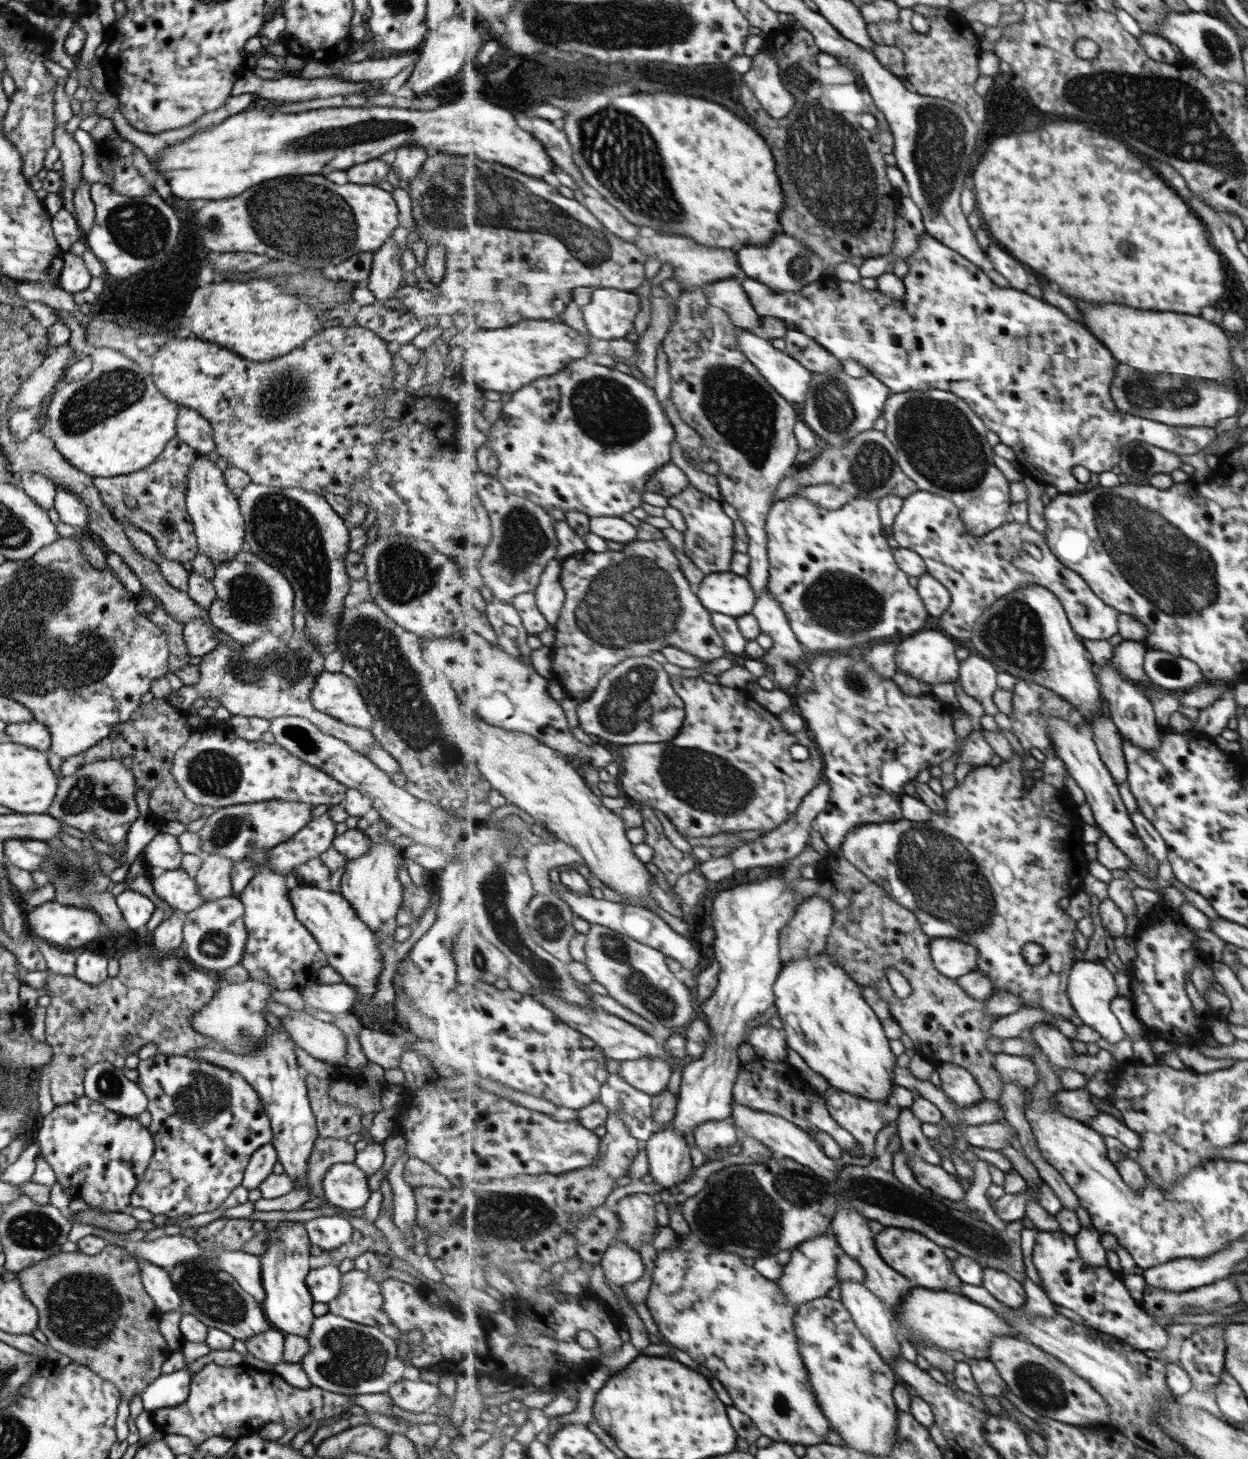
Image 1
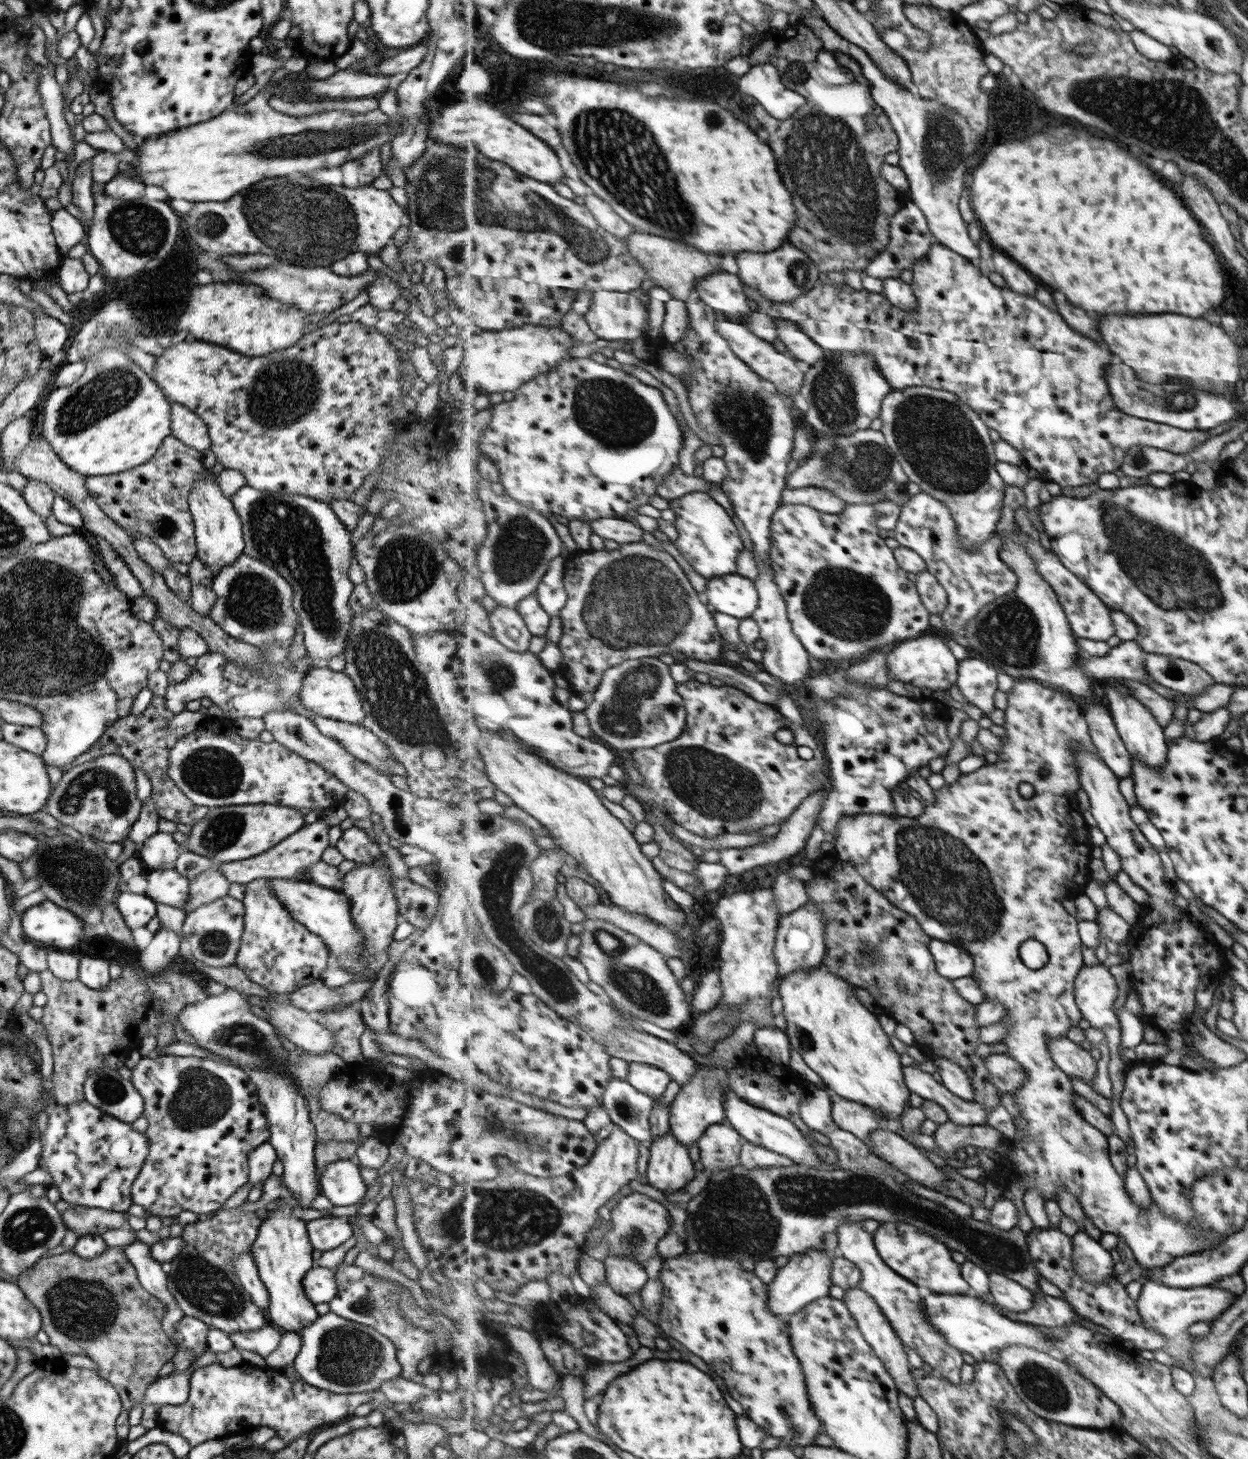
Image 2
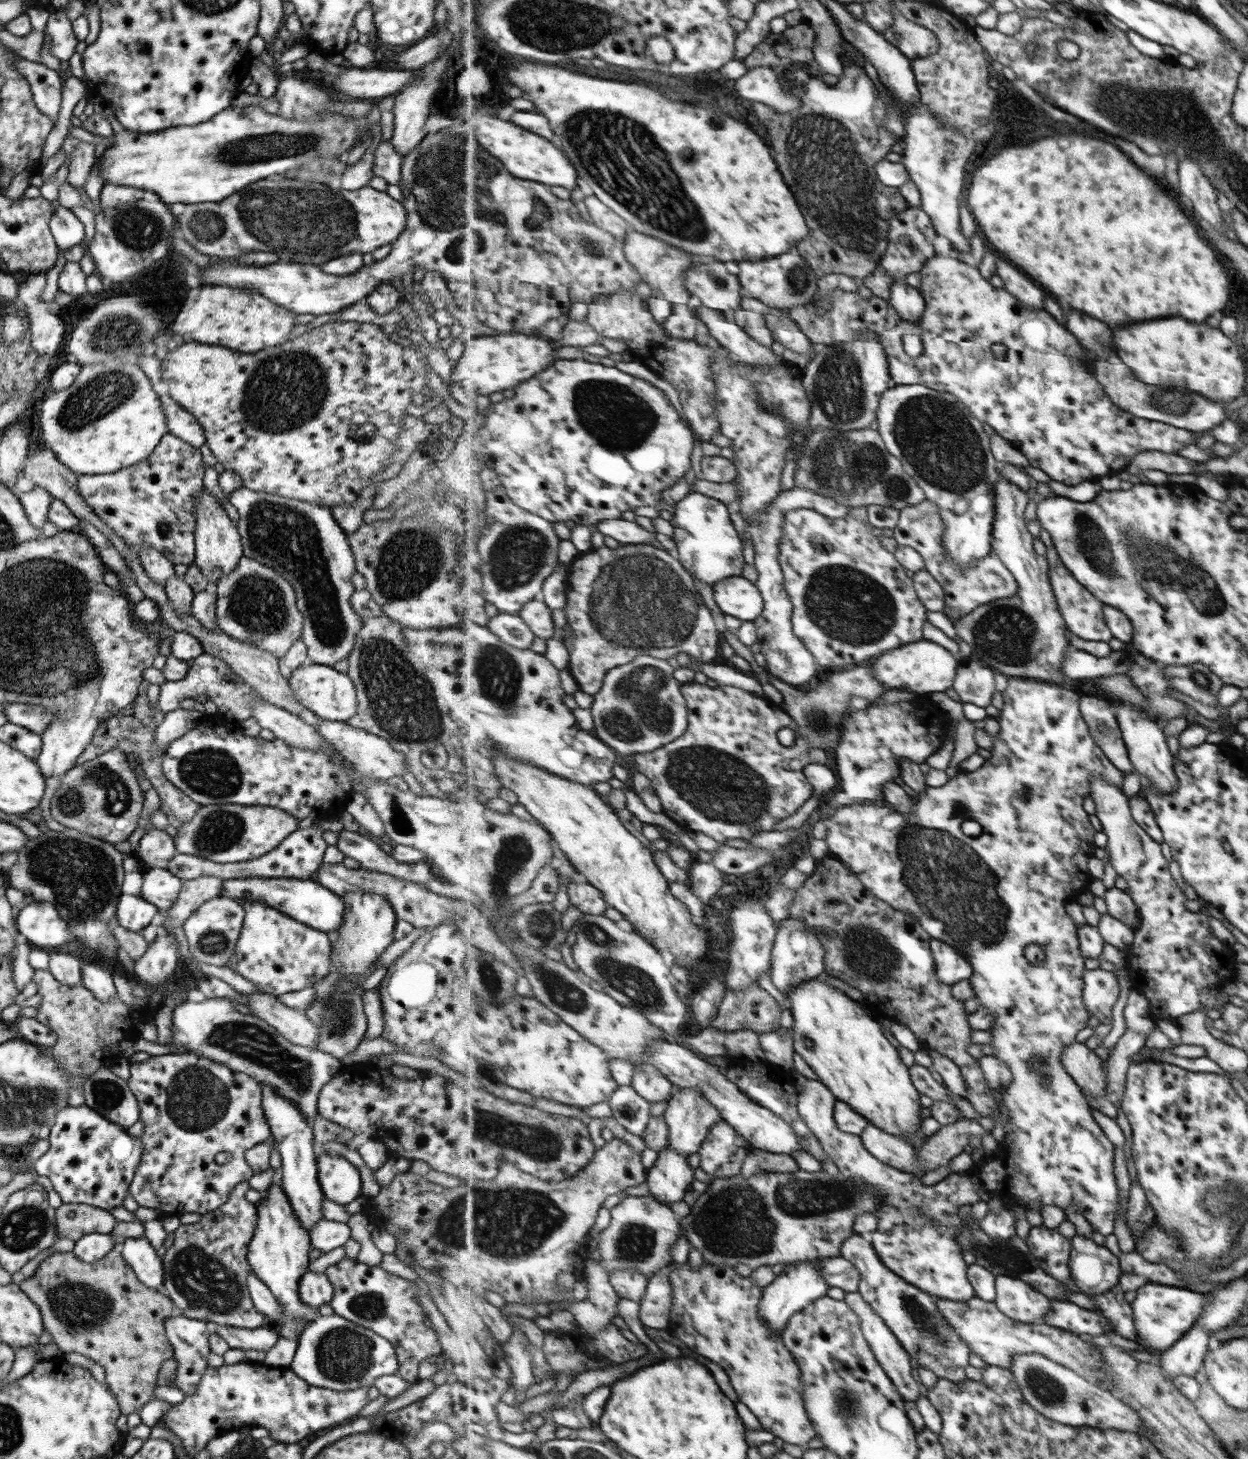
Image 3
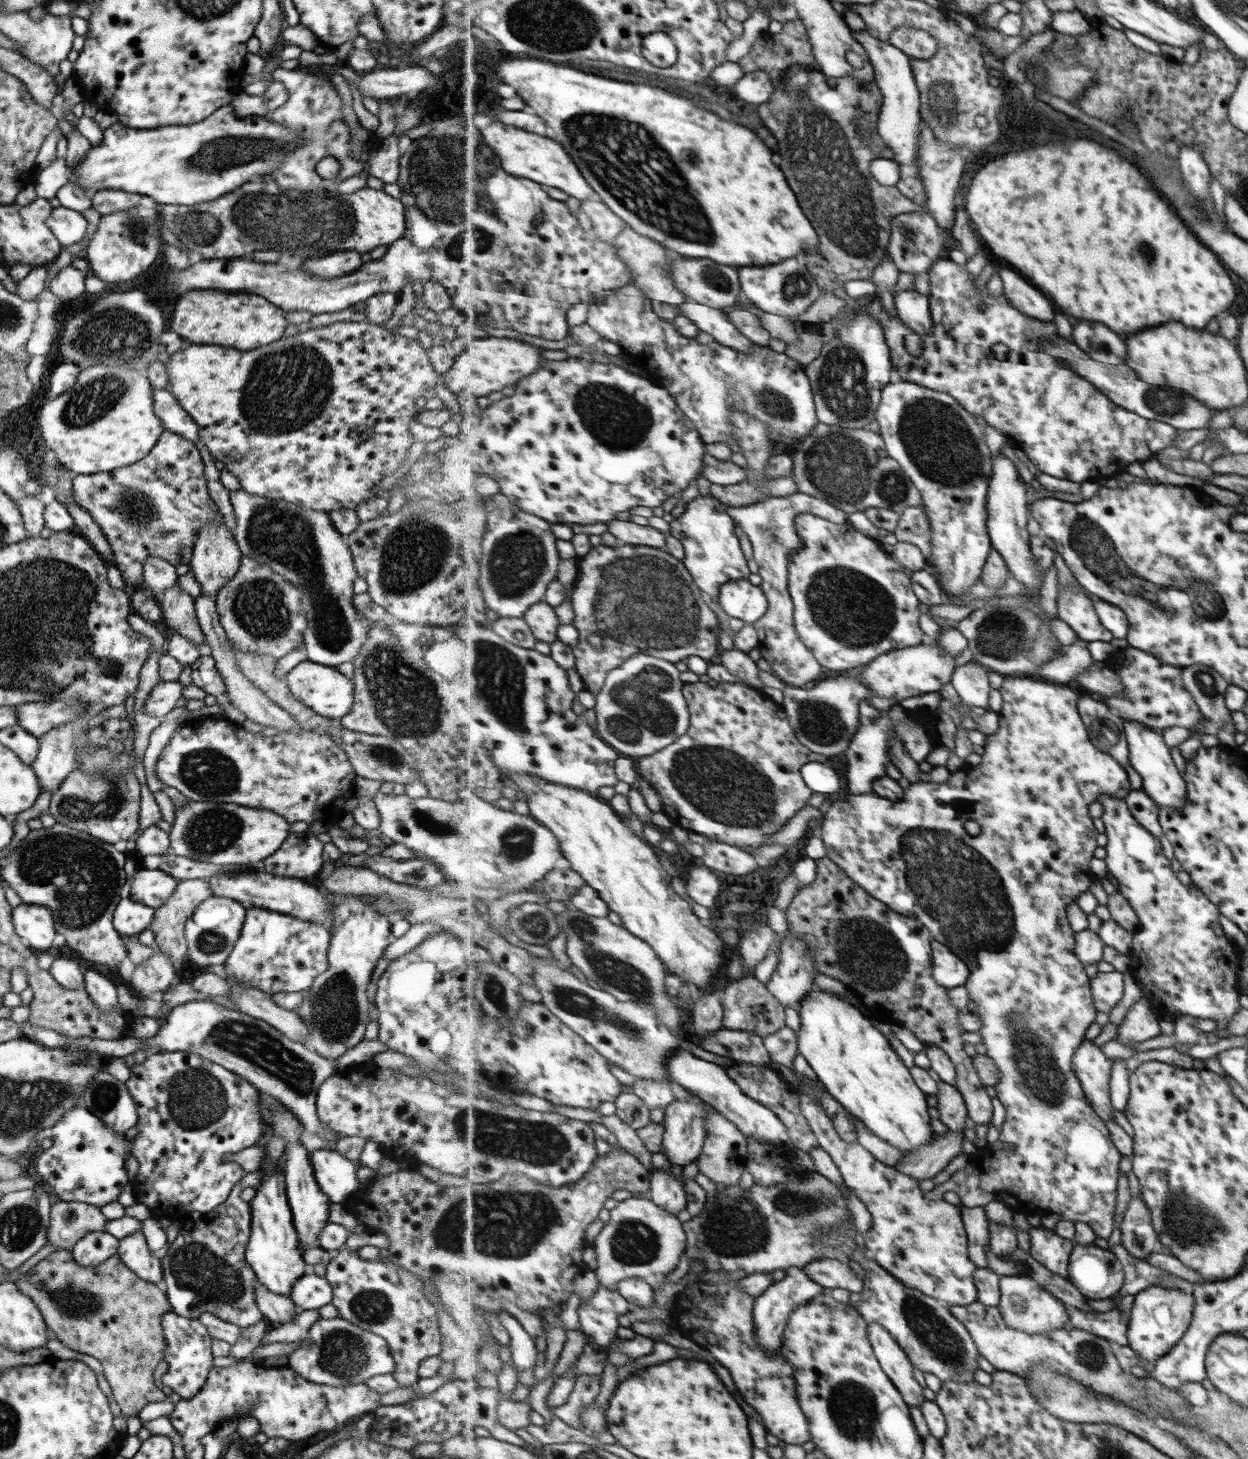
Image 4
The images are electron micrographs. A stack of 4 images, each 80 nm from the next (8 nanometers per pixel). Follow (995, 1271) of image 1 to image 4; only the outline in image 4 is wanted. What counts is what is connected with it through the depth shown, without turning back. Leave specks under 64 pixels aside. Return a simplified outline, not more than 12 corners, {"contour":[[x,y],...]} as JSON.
{"contour":[[1004,1276],[998,1306],[1029,1334],[1068,1328],[1067,1305],[1030,1276]]}

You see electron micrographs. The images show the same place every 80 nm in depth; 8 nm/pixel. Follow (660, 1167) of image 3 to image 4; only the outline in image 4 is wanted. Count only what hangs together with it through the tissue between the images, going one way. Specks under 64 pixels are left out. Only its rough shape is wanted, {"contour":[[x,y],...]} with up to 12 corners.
{"contour":[[683,1167],[651,1174],[648,1197],[661,1209],[687,1208]]}

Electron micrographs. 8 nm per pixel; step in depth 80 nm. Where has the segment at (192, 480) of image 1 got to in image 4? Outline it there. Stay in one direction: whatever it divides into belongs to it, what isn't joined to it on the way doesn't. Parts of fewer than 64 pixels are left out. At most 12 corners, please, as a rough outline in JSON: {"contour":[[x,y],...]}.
{"contour":[[218,522],[194,540],[188,572],[214,599],[237,572],[242,554]]}

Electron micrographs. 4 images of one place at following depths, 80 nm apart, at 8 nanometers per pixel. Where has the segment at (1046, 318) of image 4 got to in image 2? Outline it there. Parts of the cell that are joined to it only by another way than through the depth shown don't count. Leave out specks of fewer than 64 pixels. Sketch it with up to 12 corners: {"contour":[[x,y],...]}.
{"contour":[[1005,254],[992,258],[1006,286],[1035,296],[1037,284],[1027,270]]}

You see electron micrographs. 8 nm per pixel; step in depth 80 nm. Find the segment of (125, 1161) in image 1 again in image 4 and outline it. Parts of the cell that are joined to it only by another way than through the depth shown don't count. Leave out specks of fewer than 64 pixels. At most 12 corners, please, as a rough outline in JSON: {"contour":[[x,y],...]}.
{"contour":[[84,1106],[51,1127],[35,1177],[99,1208],[129,1183],[130,1141]]}

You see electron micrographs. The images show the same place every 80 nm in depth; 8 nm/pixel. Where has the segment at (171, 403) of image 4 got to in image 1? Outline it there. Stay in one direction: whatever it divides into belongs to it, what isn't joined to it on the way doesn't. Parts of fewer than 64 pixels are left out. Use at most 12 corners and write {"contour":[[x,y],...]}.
{"contour":[[181,405],[176,437],[200,455],[214,449],[210,424]]}

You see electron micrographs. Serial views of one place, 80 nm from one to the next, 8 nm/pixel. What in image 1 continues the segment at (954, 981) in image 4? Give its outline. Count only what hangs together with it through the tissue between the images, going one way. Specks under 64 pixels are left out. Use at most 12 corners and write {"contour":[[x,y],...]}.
{"contour":[[935,938],[937,970],[961,978],[980,966],[971,941]]}

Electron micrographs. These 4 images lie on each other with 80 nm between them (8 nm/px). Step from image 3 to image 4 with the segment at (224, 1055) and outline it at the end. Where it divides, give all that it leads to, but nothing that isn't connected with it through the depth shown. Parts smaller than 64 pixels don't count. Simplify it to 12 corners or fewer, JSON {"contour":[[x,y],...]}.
{"contour":[[211,1001],[174,1006],[145,1056],[198,1054],[281,1103],[303,1129],[338,1073],[264,1020]]}

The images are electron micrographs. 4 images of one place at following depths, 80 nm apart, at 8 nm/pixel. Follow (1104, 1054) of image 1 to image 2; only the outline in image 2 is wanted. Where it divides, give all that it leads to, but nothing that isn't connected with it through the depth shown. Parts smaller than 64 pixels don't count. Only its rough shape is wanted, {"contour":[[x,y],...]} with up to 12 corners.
{"contour":[[1065,1036],[1049,1040],[1050,1054],[1070,1077],[1093,1086],[1097,1060]]}

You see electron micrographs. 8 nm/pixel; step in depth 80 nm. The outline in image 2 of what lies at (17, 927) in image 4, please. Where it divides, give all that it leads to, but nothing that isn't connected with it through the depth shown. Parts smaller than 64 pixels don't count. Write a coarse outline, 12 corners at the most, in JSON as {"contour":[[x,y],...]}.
{"contour":[[41,901],[20,915],[24,939],[71,948],[84,924]]}

